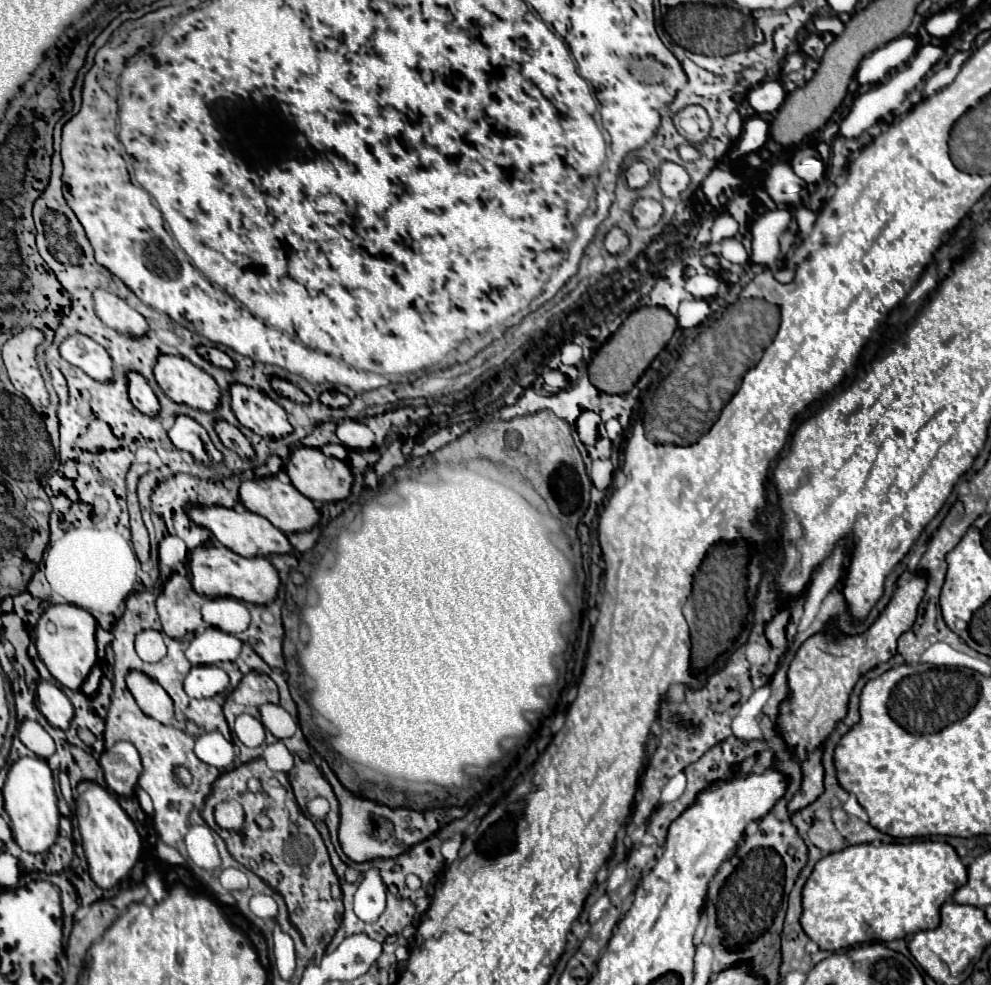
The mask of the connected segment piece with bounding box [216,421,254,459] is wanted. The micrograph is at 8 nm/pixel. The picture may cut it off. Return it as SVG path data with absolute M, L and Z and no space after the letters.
M218 421L216 423L216 433L220 437L220 441L232 449L234 453L238 453L242 459L254 459L254 449L250 445L250 441L240 433L238 427L232 427L226 421Z

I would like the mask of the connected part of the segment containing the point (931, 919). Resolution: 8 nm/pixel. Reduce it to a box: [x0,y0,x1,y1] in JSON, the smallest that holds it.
[802,841,968,951]

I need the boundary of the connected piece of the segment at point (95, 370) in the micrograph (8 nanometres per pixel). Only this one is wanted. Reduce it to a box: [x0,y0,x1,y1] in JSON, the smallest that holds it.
[60,335,114,381]

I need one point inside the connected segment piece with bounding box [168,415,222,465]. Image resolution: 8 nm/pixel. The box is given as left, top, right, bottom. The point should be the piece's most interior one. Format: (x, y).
(187, 435)

